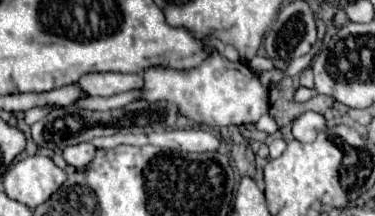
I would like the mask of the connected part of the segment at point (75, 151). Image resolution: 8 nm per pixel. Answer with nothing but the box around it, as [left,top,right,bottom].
[64,143,96,167]

